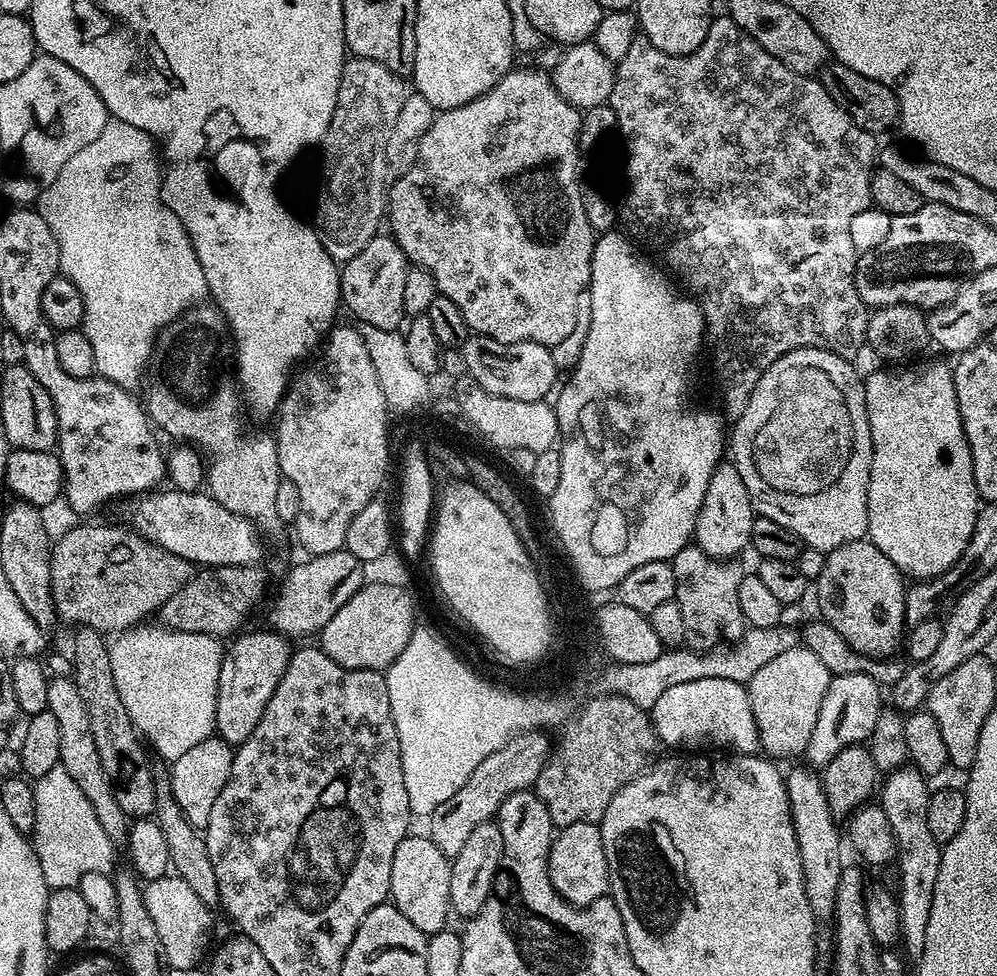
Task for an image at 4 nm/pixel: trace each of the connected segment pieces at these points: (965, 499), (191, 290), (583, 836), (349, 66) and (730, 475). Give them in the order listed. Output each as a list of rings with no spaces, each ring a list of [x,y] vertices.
[[[915,364],[897,376],[872,372],[864,380],[872,435],[866,536],[905,577],[925,582],[950,570],[963,554],[975,526],[978,497],[970,446],[958,410],[953,369],[944,364]]]
[[[109,119],[108,124],[102,130],[102,134],[98,134],[98,138],[94,138],[94,142],[90,142],[90,146],[78,150],[78,154],[74,154],[74,158],[70,158],[70,162],[60,171],[58,181],[60,193],[56,196],[56,220],[54,216],[51,221],[52,230],[56,234],[56,241],[60,247],[60,272],[66,278],[70,278],[70,282],[74,282],[74,286],[78,286],[78,290],[82,294],[82,302],[84,303],[82,330],[86,334],[86,338],[90,338],[90,346],[94,346],[96,372],[103,376],[105,380],[129,390],[135,389],[135,384],[137,387],[141,383],[148,366],[148,359],[152,357],[152,350],[156,346],[156,338],[160,335],[160,331],[172,320],[177,320],[183,312],[193,307],[194,302],[203,301],[200,299],[209,295],[206,274],[202,274],[202,266],[198,262],[188,231],[184,228],[183,219],[177,213],[175,216],[164,205],[164,200],[160,197],[159,159],[161,160],[158,155],[158,145],[147,132],[138,130],[121,120]]]
[[[574,822],[574,826],[559,829],[552,837],[548,855],[548,873],[552,889],[573,908],[585,908],[609,895],[608,863],[602,846],[599,824]]]
[[[361,56],[345,59],[338,102],[322,141],[324,157],[320,160],[314,219],[322,246],[334,261],[353,260],[381,231],[386,214],[380,211],[380,195],[390,180],[390,130],[394,130],[402,102],[406,102],[409,95],[405,77],[386,70],[386,66]]]
[[[721,462],[714,474],[710,474],[710,484],[706,486],[706,496],[702,498],[702,510],[698,510],[695,547],[716,560],[732,560],[743,548],[747,549],[751,545],[756,518],[752,495],[746,490],[746,482],[742,482],[742,474],[738,474],[735,464]]]

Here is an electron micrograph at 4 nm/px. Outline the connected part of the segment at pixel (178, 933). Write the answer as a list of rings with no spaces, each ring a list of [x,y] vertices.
[[[169,874],[149,881],[143,889],[146,910],[150,914],[160,936],[164,956],[196,956],[202,951],[212,930],[211,908],[207,901],[198,898],[180,876]]]

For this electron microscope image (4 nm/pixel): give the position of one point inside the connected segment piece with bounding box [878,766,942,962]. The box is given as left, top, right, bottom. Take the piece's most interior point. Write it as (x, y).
(905, 795)

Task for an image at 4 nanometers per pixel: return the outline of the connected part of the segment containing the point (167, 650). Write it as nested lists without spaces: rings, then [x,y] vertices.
[[[144,622],[137,627],[128,629],[126,632],[119,633],[119,635],[111,641],[108,657],[110,658],[110,670],[114,670],[114,686],[118,690],[118,694],[122,694],[122,702],[119,707],[124,711],[123,715],[132,721],[137,733],[147,741],[150,748],[150,743],[152,743],[153,749],[151,748],[151,751],[153,753],[156,751],[165,762],[171,762],[182,758],[182,754],[186,754],[186,750],[198,746],[198,742],[207,740],[209,736],[213,735],[216,727],[216,691],[218,690],[219,668],[224,658],[225,649],[222,646],[220,648],[221,641],[214,636],[207,636],[204,633],[176,632],[165,626],[151,628],[150,625],[151,623]]]

